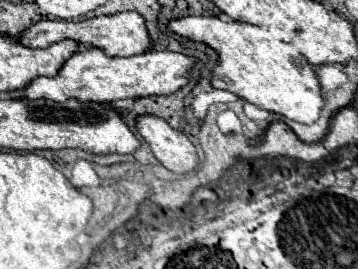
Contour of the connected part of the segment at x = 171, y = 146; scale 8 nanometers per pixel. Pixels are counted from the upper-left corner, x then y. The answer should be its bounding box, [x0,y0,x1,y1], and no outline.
[135,114,197,174]

